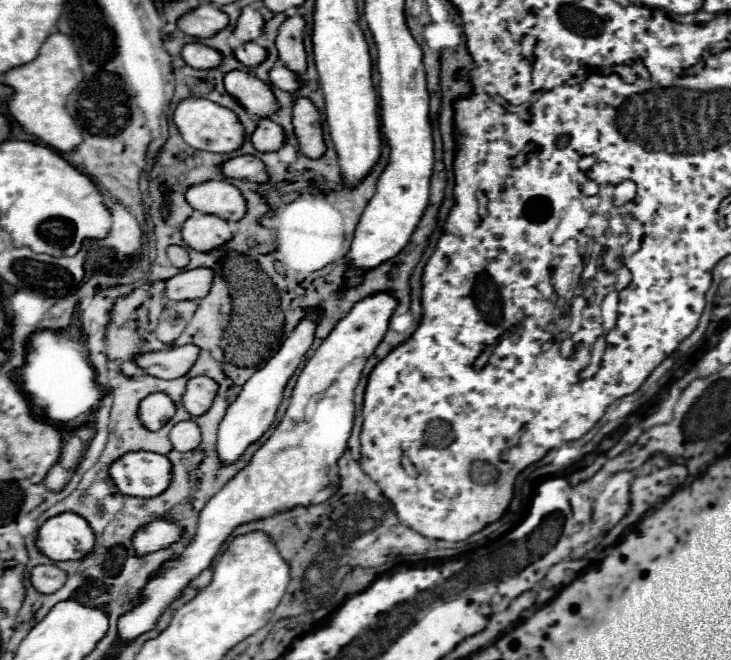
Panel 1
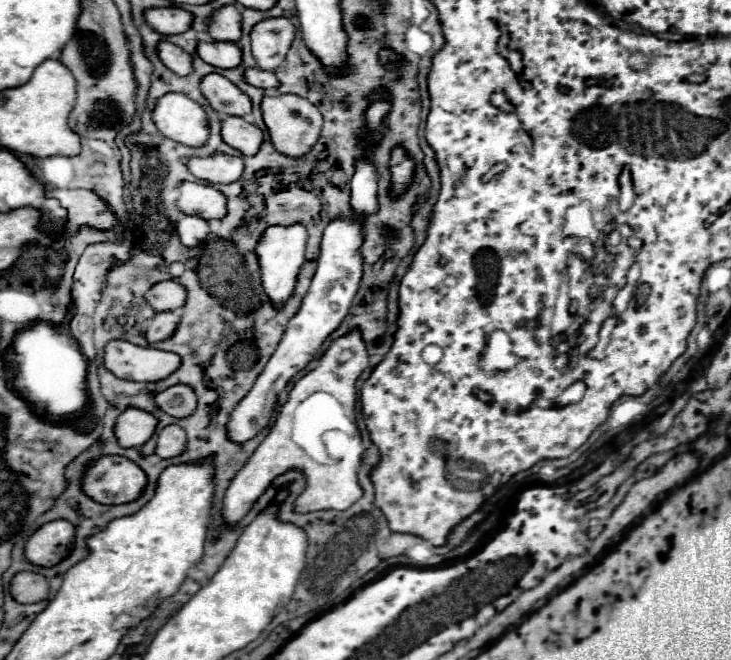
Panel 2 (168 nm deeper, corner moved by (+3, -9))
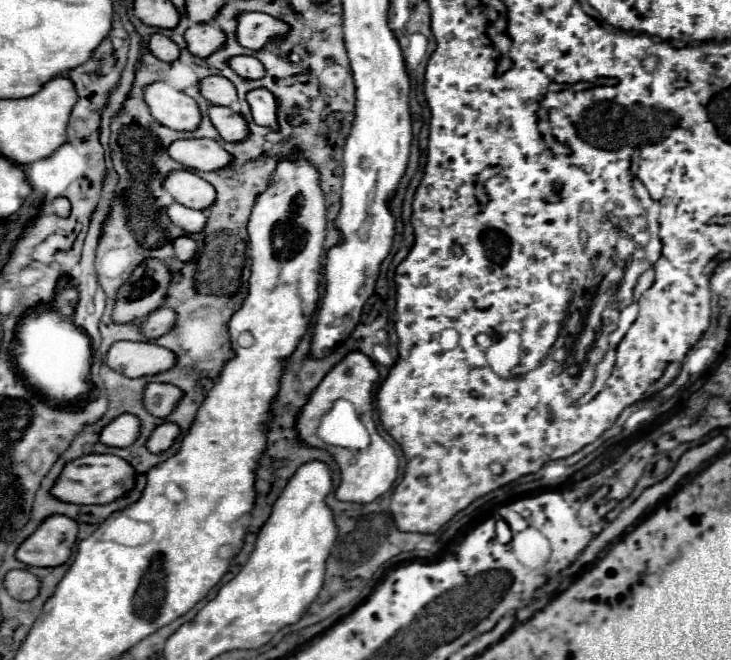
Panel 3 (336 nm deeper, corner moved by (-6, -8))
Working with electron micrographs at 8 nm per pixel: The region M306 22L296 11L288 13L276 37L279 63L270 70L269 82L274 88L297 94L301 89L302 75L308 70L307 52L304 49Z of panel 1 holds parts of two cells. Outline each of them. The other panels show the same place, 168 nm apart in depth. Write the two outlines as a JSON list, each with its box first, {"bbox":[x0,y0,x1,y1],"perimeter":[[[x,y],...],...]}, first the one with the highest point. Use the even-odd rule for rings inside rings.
[{"bbox":[276,11,308,76],"perimeter":[[[296,11],[288,13],[276,37],[279,62],[285,68],[302,76],[308,70],[307,52],[304,49],[306,22]]]},{"bbox":[269,62,302,94],"perimeter":[[[279,62],[270,70],[269,82],[274,88],[297,94],[297,90],[301,89],[302,76],[285,68],[284,64]]]}]

